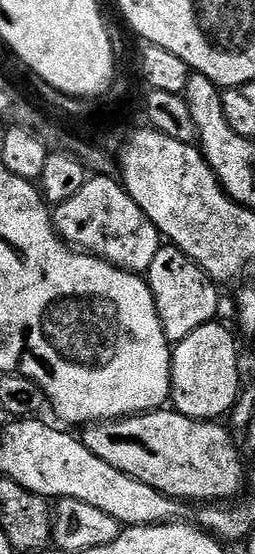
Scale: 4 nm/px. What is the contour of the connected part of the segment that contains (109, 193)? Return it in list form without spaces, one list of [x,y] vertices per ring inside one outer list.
[[[110,175],[88,178],[81,193],[54,208],[53,218],[60,237],[72,247],[83,253],[98,255],[105,262],[126,271],[146,273],[161,246],[157,225],[145,217],[141,205],[129,197],[122,182]]]

